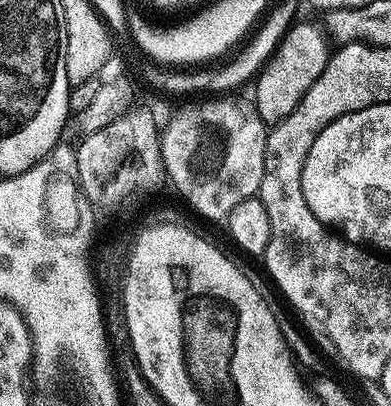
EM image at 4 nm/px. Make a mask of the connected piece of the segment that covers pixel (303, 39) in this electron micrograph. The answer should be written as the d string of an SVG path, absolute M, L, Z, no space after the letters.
M294 22L290 26L281 39L281 44L273 51L273 56L266 61L265 66L255 76L257 88L253 91L251 102L256 107L261 120L267 125L283 121L287 117L287 113L291 113L291 109L295 109L295 105L299 105L299 101L303 101L303 93L307 93L307 89L311 89L311 85L315 85L315 77L319 77L319 73L323 73L323 69L327 69L327 61L331 54L331 46L329 47L331 39L326 28L322 24L321 28L317 23L301 22Z

